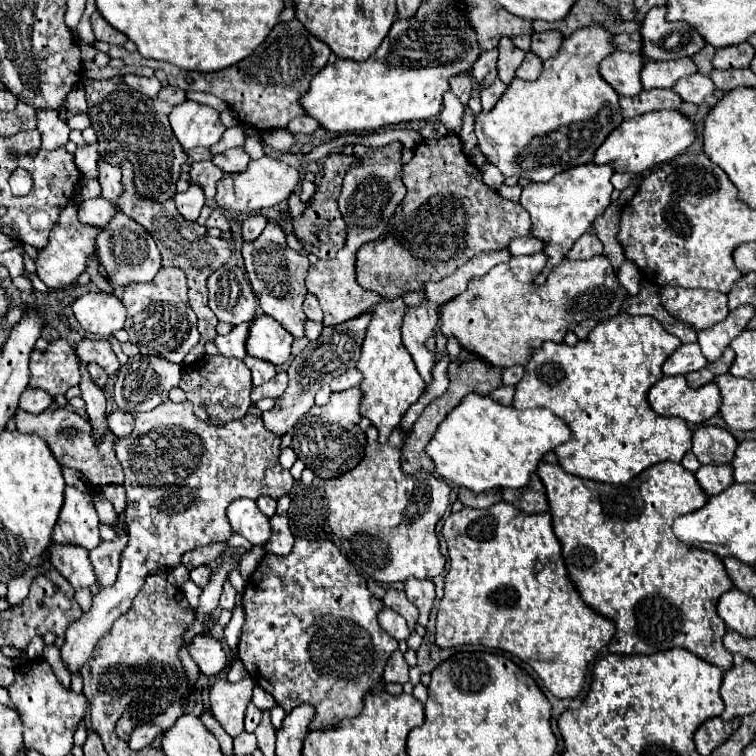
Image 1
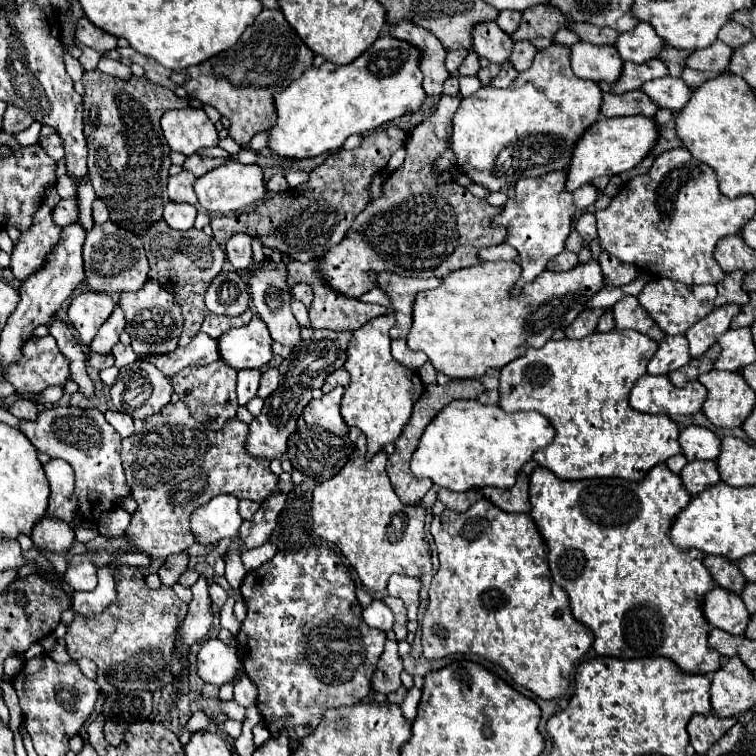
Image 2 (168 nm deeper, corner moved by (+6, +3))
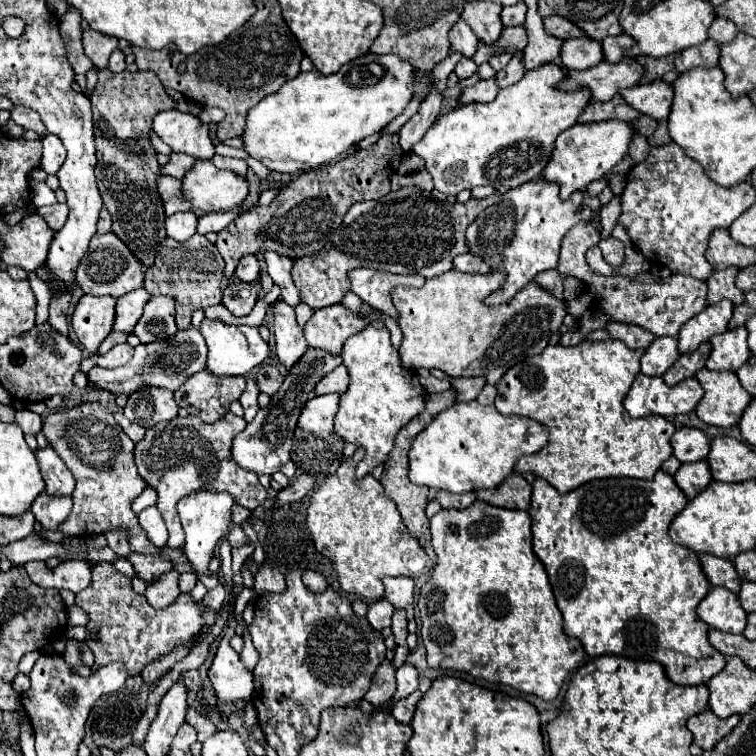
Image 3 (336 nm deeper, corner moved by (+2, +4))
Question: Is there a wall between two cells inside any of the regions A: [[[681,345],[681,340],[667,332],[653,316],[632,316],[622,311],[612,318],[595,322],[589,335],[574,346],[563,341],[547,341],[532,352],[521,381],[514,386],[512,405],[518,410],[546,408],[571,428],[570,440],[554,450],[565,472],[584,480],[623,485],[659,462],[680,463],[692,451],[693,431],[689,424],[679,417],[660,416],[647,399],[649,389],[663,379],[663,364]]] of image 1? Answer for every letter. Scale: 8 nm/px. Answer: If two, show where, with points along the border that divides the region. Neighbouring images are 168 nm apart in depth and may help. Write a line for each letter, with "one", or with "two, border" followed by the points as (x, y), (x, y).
A: one

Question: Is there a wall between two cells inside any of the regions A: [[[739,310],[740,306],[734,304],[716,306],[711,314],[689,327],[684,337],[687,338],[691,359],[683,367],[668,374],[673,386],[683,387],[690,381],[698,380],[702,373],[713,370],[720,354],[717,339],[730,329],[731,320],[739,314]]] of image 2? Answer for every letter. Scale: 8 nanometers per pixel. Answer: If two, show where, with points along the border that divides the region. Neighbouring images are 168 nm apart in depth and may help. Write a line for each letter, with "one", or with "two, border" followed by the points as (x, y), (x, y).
A: two, border (715, 341), (700, 356), (691, 358)

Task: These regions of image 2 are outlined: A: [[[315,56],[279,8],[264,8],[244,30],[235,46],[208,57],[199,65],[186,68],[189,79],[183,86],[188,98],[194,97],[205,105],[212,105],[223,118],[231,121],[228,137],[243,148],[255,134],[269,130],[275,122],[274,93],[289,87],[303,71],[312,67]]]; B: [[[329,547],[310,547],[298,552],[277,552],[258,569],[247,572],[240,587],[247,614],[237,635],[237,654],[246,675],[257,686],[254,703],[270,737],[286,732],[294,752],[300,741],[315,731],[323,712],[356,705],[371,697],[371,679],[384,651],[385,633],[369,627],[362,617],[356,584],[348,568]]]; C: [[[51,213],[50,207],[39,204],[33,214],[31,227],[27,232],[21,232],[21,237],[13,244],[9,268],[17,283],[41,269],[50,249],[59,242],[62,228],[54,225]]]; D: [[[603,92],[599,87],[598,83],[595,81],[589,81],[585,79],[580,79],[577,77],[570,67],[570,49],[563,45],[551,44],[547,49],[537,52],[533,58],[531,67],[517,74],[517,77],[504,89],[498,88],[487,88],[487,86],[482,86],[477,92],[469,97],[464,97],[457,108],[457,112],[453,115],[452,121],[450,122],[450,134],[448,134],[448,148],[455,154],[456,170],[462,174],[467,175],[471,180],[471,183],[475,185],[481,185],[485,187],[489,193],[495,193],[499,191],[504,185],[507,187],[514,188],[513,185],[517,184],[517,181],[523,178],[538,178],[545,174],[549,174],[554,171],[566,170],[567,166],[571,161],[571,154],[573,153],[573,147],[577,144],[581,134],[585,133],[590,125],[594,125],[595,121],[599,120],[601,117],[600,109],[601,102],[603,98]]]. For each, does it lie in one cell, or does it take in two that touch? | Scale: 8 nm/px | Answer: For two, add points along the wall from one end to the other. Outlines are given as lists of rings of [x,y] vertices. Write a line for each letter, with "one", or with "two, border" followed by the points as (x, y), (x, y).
A: one
B: one
C: one
D: one

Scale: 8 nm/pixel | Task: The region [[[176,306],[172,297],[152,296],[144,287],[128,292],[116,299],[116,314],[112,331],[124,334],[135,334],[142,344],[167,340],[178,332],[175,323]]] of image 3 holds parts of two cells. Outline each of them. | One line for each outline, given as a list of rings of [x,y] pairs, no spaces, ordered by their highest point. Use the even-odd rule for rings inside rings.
[[[144,287],[128,292],[116,299],[116,314],[112,325],[112,331],[131,334],[141,315],[143,315],[145,303],[151,299],[152,294]]]
[[[152,296],[145,303],[143,315],[137,321],[133,334],[142,344],[167,340],[178,332],[175,318],[176,306],[172,297]]]

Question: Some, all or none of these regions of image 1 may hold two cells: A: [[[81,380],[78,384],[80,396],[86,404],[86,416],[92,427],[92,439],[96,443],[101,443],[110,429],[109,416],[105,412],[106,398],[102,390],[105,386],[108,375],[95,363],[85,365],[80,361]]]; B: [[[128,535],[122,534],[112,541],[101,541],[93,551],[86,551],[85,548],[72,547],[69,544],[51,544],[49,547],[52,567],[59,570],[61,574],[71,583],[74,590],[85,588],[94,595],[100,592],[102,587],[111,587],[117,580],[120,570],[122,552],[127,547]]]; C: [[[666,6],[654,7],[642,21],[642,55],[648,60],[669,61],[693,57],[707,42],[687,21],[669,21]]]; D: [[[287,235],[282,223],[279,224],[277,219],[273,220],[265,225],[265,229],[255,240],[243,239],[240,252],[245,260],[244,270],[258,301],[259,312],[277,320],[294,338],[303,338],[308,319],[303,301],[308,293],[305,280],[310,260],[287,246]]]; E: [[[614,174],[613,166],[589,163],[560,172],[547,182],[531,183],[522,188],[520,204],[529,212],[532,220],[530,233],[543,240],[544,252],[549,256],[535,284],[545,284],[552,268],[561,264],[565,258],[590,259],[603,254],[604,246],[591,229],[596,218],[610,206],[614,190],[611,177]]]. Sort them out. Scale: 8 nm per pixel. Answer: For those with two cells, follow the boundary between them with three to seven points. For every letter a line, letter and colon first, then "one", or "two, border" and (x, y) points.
A: two, border (86, 365), (85, 370), (89, 378), (102, 388)
B: two, border (88, 551), (87, 555), (92, 564), (97, 582), (101, 587)
C: one
D: one
E: two, border (590, 230), (587, 230), (576, 241), (568, 250), (566, 257)

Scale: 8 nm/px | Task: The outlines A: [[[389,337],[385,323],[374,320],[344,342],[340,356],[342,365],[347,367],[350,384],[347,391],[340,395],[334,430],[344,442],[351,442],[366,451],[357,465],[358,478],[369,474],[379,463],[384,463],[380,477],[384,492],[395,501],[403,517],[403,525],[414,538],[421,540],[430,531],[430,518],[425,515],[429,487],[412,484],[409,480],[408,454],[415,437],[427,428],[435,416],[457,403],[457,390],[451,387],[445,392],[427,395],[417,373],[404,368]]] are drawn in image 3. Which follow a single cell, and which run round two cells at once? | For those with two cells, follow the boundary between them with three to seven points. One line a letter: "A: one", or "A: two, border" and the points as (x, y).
A: two, border (426, 394), (422, 410), (395, 435), (393, 445), (384, 463)

